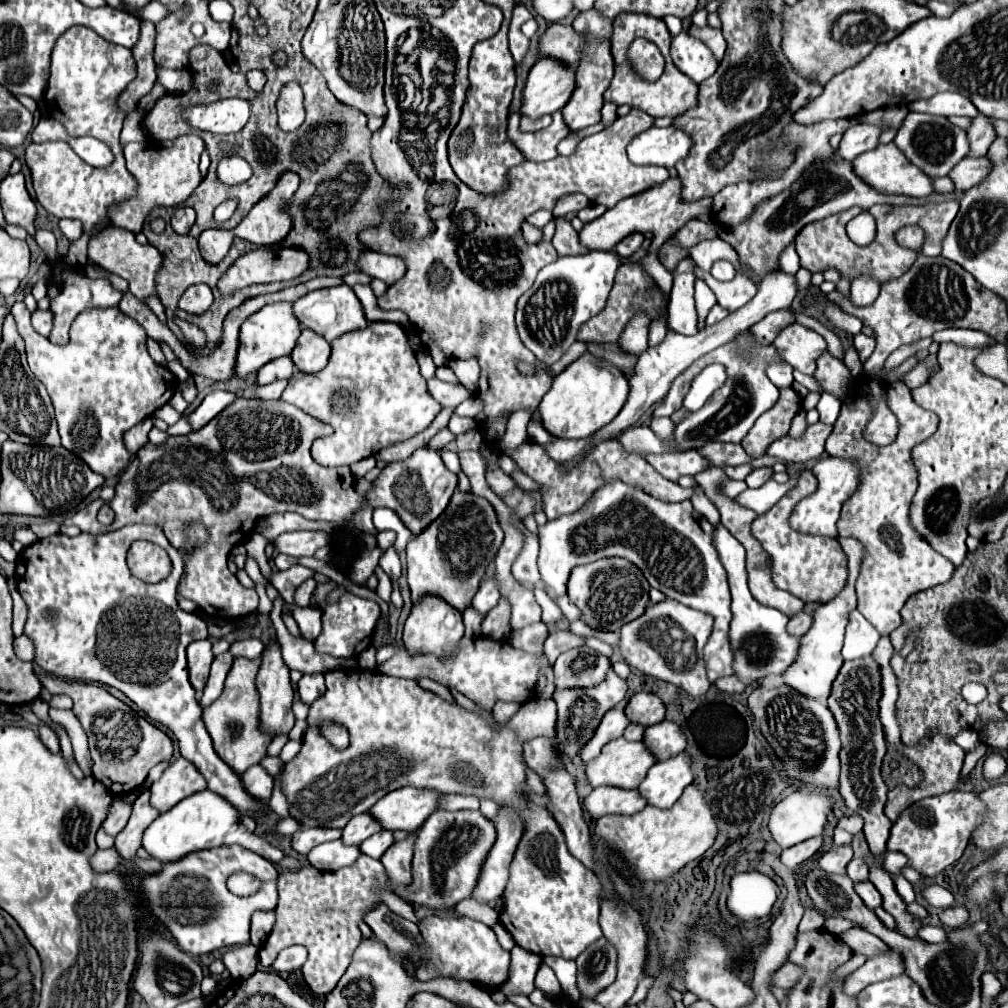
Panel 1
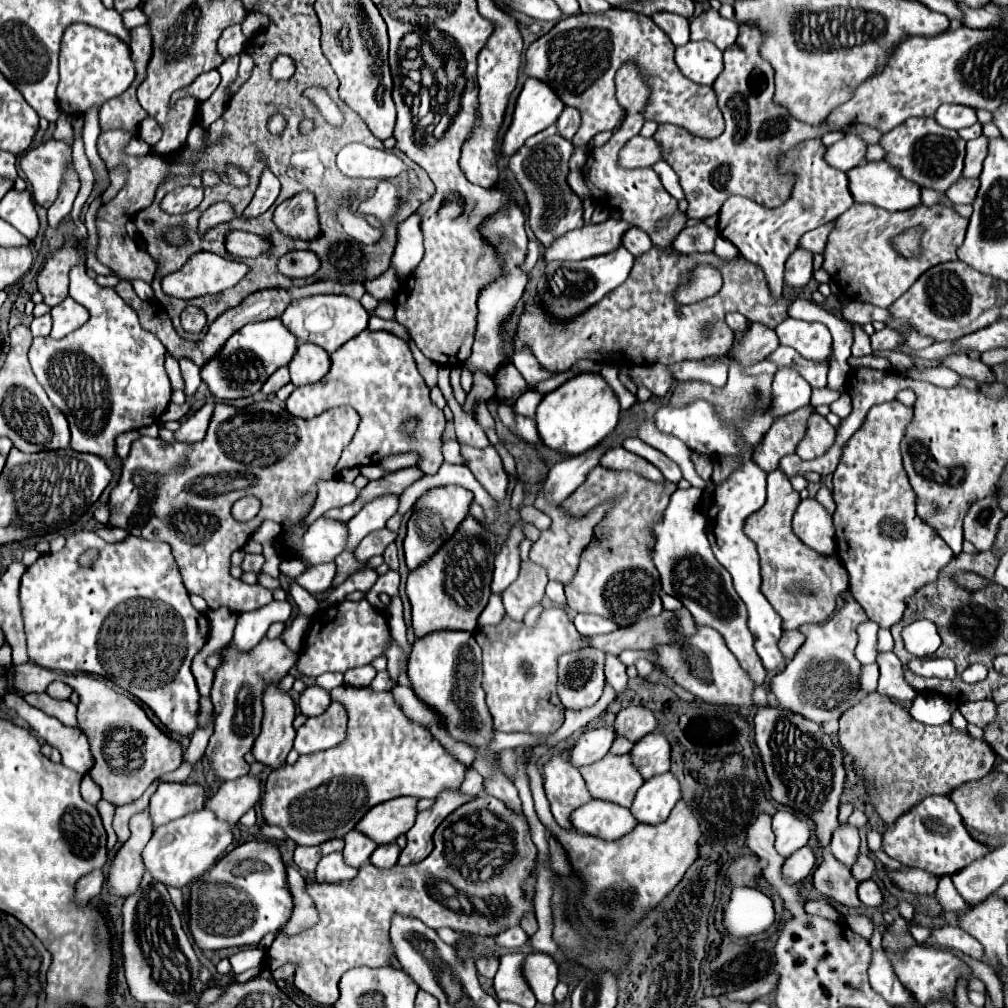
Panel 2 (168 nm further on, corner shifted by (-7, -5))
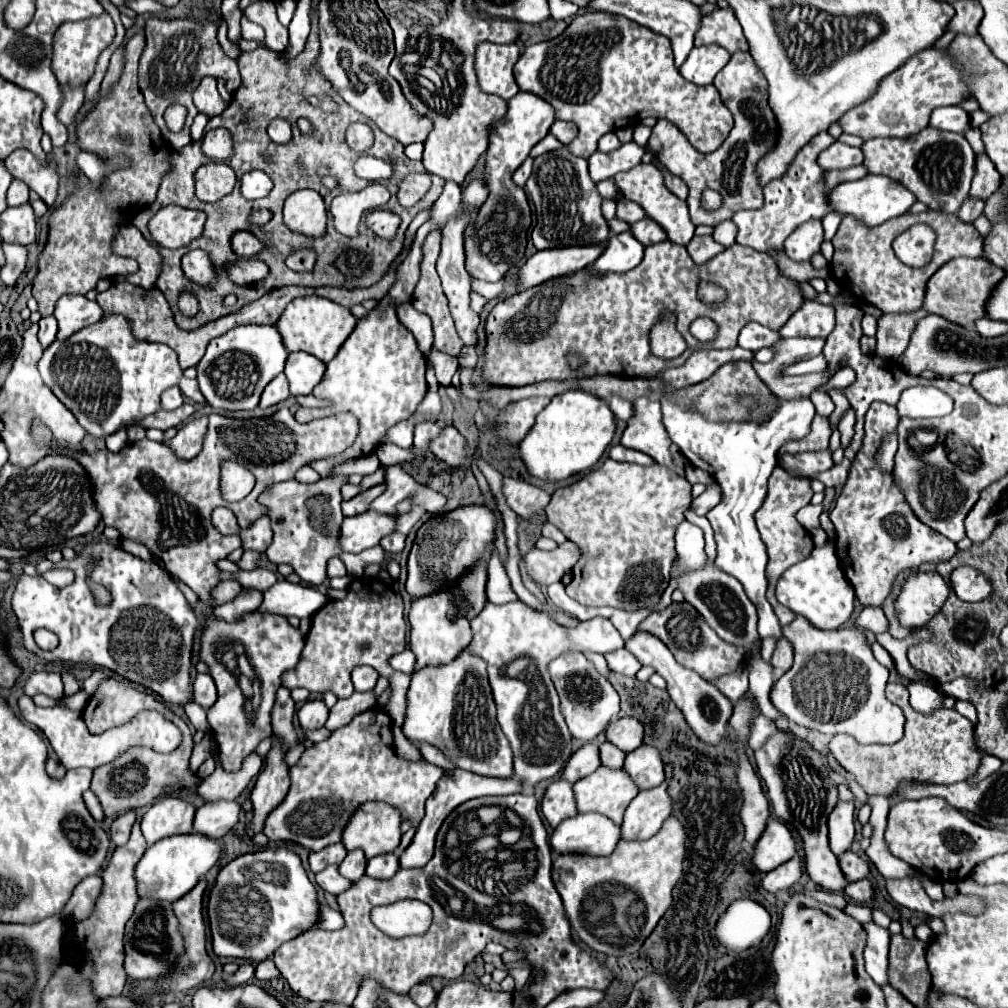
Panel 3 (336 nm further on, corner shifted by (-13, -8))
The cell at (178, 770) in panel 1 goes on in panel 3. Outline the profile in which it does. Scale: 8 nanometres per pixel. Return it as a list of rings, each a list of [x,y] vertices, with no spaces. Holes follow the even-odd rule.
[[[180,796],[158,798],[140,820],[140,830],[148,846],[174,834],[192,834],[194,812],[196,808]]]

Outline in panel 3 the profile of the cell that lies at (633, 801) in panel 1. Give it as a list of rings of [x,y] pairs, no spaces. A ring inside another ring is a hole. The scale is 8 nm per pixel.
[[[578,814],[566,818],[550,836],[550,846],[558,854],[606,856],[618,844],[620,826],[602,814]]]

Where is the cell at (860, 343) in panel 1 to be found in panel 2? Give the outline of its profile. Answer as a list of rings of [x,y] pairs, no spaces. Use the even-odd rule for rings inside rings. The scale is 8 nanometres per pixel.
[[[888,327],[882,329],[882,331],[876,331],[870,337],[870,341],[872,341],[872,349],[874,351],[878,351],[878,349],[896,349],[902,343],[900,335],[896,335],[896,331],[892,331]]]

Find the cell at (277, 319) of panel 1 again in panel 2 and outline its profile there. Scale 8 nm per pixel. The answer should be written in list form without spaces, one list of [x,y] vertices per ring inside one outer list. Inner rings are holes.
[[[264,319],[256,323],[248,323],[244,329],[236,331],[224,345],[224,351],[202,367],[202,379],[208,383],[214,397],[220,399],[238,399],[250,397],[262,389],[266,379],[282,365],[288,365],[298,349],[296,335],[284,327],[282,319]]]

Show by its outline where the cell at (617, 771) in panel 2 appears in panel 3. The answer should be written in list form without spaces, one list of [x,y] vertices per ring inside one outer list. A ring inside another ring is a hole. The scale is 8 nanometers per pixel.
[[[600,766],[590,776],[574,784],[574,800],[578,812],[598,812],[614,824],[622,824],[622,816],[630,800],[638,794],[632,778],[620,770],[606,770]]]

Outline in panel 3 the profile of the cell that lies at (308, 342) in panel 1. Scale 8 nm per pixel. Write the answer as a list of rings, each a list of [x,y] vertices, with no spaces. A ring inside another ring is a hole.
[[[292,352],[286,358],[284,376],[290,384],[292,396],[306,396],[312,394],[314,386],[322,380],[326,370],[324,362],[318,362],[318,358],[306,354],[306,352]]]

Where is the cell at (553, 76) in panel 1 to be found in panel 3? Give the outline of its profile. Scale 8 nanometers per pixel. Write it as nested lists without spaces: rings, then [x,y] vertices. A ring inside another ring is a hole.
[[[518,92],[514,98],[508,100],[504,118],[492,128],[488,136],[486,164],[482,176],[490,194],[484,206],[478,210],[476,222],[472,222],[464,230],[466,270],[472,278],[498,282],[512,266],[518,264],[518,254],[520,260],[524,258],[531,208],[524,190],[512,182],[512,174],[528,158],[530,150],[548,134],[552,122],[554,122],[554,108],[548,102],[542,102],[542,98],[534,98],[534,94]],[[468,238],[472,242],[468,242]]]

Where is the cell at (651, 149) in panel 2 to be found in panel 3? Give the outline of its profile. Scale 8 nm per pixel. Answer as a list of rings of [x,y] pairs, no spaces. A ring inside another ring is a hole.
[[[636,142],[622,144],[618,150],[612,150],[612,152],[600,152],[600,150],[596,150],[588,158],[590,178],[594,182],[608,180],[608,178],[612,178],[618,172],[626,172],[626,170],[634,168],[636,164],[640,164],[642,156],[644,156],[644,148],[638,146]]]

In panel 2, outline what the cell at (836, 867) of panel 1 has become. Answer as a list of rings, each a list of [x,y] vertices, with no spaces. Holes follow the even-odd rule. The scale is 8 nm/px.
[[[846,823],[846,825],[842,825],[842,827],[838,827],[834,831],[832,843],[830,843],[830,851],[846,867],[852,867],[856,863],[858,847],[860,847],[860,835],[858,835],[856,827]]]

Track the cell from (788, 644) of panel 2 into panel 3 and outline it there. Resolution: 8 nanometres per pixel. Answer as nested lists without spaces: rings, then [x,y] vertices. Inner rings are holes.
[[[778,640],[776,650],[774,650],[774,654],[772,654],[772,660],[770,660],[770,664],[772,664],[774,670],[774,682],[778,680],[786,670],[790,670],[792,658],[794,658],[794,654],[792,654],[790,642]]]

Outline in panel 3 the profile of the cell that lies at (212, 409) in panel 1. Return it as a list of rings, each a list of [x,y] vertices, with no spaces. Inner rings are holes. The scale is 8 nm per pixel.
[[[196,418],[188,424],[184,424],[182,428],[178,428],[176,436],[170,440],[170,448],[174,454],[178,454],[178,458],[182,460],[192,460],[200,448],[202,448],[202,438],[206,434],[206,426],[208,426],[208,418]]]

